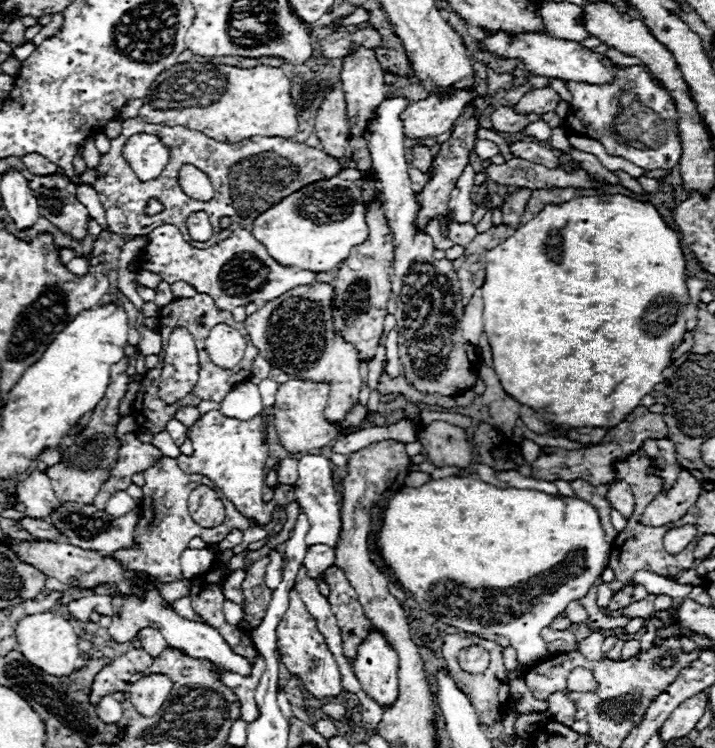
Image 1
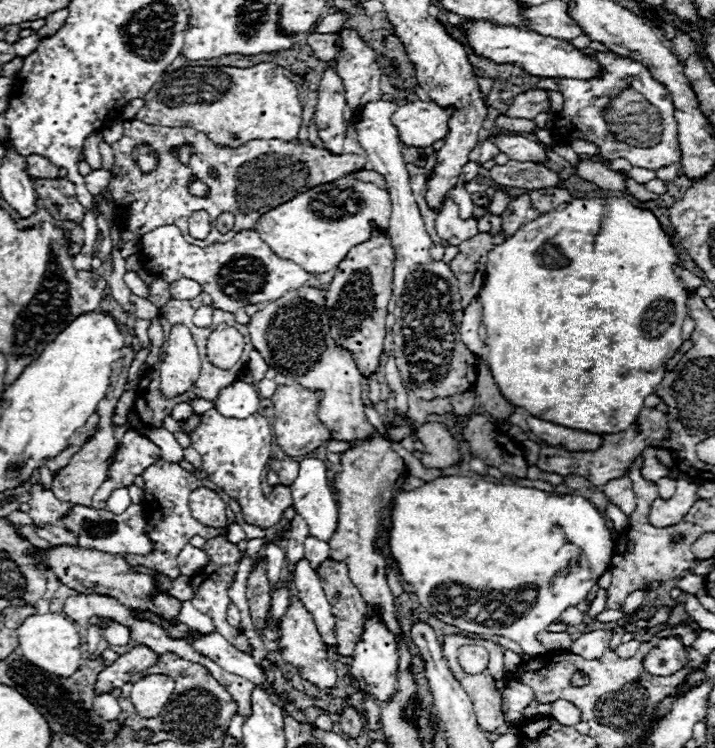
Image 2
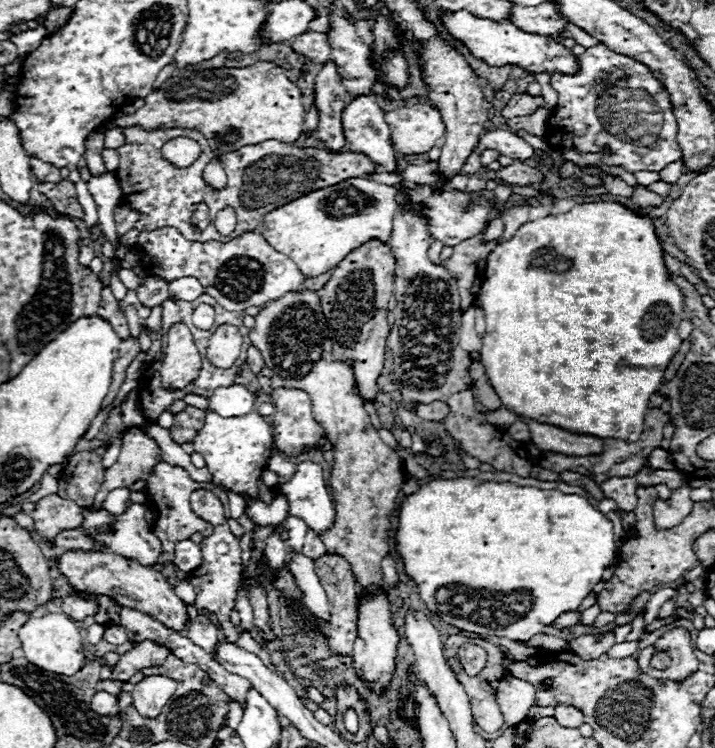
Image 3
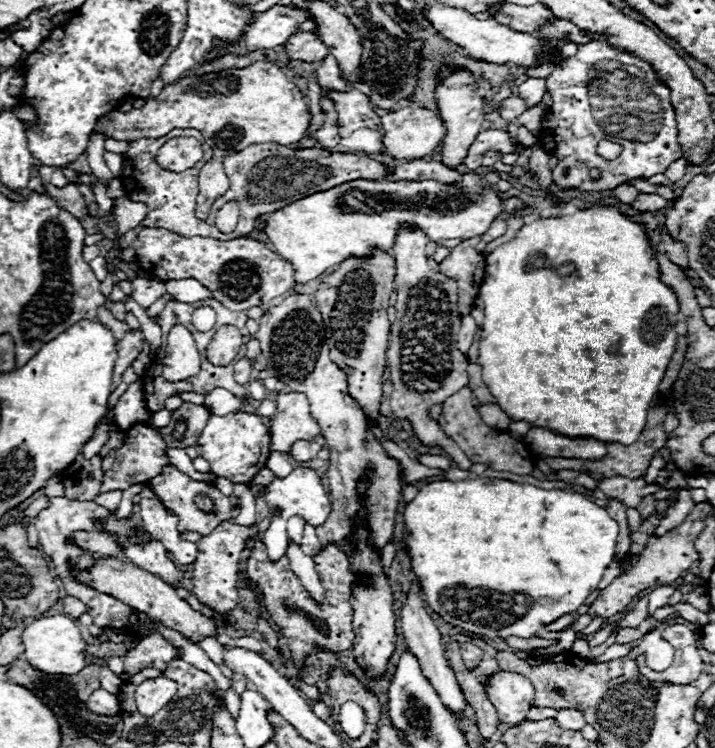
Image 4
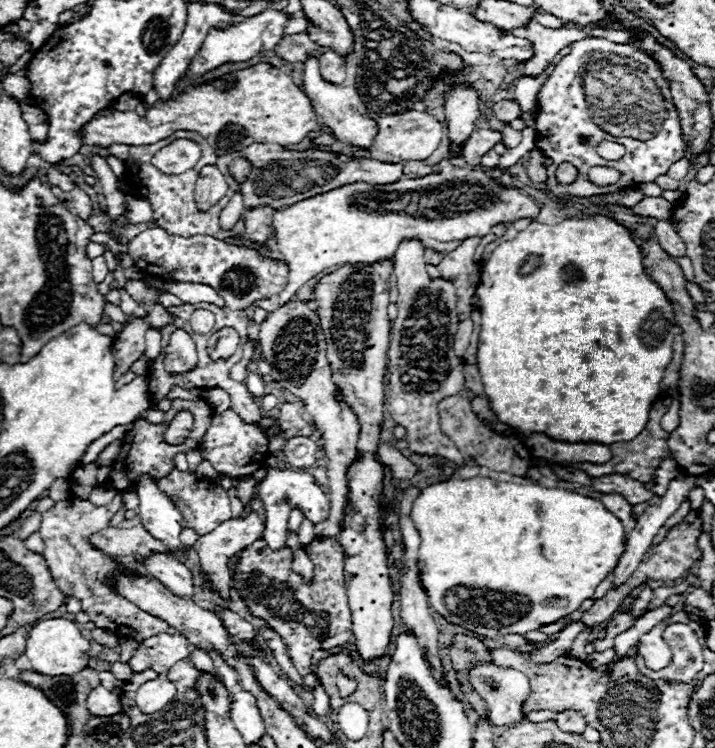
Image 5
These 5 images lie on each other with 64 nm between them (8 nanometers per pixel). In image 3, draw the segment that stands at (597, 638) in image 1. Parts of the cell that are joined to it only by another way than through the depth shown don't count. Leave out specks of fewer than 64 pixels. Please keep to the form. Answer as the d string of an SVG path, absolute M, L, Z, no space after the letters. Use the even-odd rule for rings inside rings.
M606 634L600 642L594 642L594 638L590 636L580 636L576 640L570 640L570 646L568 650L574 652L576 656L584 658L584 660L594 660L594 658L600 658L602 654L606 654L606 650L614 644L614 634Z

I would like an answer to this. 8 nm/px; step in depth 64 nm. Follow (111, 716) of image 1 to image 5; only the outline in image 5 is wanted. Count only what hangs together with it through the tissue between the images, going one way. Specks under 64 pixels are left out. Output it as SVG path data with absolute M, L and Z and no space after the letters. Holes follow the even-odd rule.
M96 686L88 694L88 710L94 716L114 716L114 714L120 714L122 712L120 696L110 692L110 690L106 690L104 686Z

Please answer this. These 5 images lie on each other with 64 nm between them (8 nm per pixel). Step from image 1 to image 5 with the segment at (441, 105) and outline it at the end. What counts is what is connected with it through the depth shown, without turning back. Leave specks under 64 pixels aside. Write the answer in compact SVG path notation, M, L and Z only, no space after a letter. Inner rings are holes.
M408 110L402 114L392 114L392 116L382 116L378 118L378 134L374 136L374 142L370 148L366 148L370 152L372 160L378 162L388 162L388 164L396 164L396 162L410 162L410 160L426 160L428 156L432 156L432 152L438 148L442 140L442 124L426 114L426 112L416 112L416 110Z

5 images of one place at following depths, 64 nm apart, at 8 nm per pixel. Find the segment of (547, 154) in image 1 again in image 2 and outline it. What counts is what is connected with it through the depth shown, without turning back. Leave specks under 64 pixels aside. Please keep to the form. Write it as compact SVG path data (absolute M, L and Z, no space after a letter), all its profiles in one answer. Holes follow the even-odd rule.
M500 132L496 136L488 136L486 140L496 144L496 148L502 154L506 154L510 160L520 160L520 162L542 162L542 160L546 160L546 150L538 142L528 140L524 136L508 136L508 134Z

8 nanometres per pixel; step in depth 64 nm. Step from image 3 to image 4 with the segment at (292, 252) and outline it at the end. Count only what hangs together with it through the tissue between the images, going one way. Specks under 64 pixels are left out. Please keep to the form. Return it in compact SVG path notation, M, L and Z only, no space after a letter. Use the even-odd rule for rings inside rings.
M474 172L462 174L462 182L454 184L442 184L438 180L354 180L272 212L264 232L272 240L276 252L294 266L298 286L318 278L350 256L368 258L374 248L390 252L398 230L404 226L420 228L428 240L438 246L454 248L462 240L482 236L502 214L516 214L526 208L524 200L518 196L504 198L496 186L486 184L484 178Z

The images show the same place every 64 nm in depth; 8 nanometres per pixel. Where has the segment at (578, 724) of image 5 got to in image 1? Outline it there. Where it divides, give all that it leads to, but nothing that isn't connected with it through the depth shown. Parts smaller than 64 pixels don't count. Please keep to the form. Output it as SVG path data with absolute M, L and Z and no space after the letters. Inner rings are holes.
M552 694L548 698L548 706L550 706L550 716L556 722L562 722L564 726L572 726L576 722L576 708L574 704L566 698L566 694Z

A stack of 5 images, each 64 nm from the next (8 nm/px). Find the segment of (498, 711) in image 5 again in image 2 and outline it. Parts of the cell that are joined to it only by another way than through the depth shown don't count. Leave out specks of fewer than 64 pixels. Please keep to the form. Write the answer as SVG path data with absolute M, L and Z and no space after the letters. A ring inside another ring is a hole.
M510 680L502 690L502 712L512 726L524 716L524 708L534 700L534 690L518 680Z

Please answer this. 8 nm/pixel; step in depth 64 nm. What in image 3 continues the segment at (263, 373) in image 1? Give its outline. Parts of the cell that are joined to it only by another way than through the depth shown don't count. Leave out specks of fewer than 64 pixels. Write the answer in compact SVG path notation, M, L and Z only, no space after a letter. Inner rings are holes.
M250 344L246 352L248 352L248 360L246 360L246 362L248 362L248 366L252 368L252 372L254 372L254 374L260 374L262 364L264 364L264 360L262 360L262 356L260 356L260 350L258 350L254 344Z

